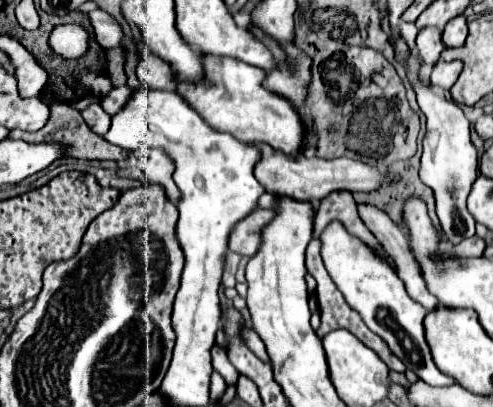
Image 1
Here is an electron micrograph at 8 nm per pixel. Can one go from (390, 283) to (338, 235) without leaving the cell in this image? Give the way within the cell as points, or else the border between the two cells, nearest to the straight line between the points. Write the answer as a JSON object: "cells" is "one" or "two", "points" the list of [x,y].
{"cells":"one","points":[[362,265]]}

